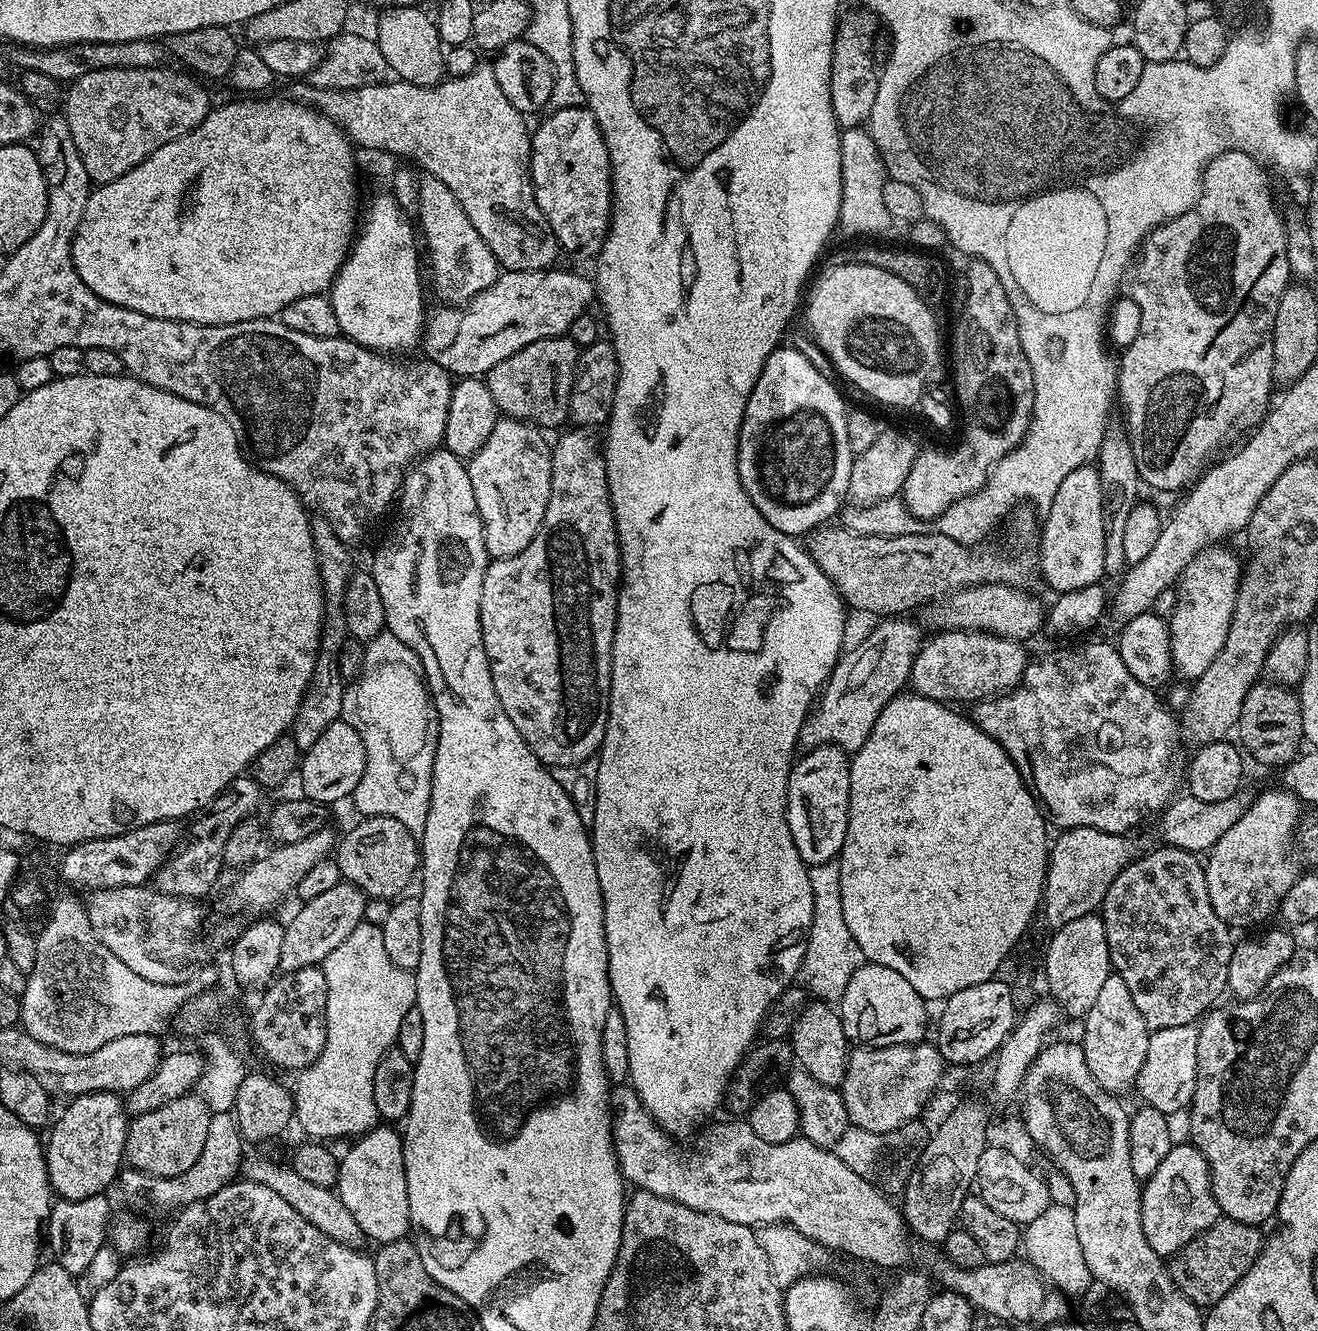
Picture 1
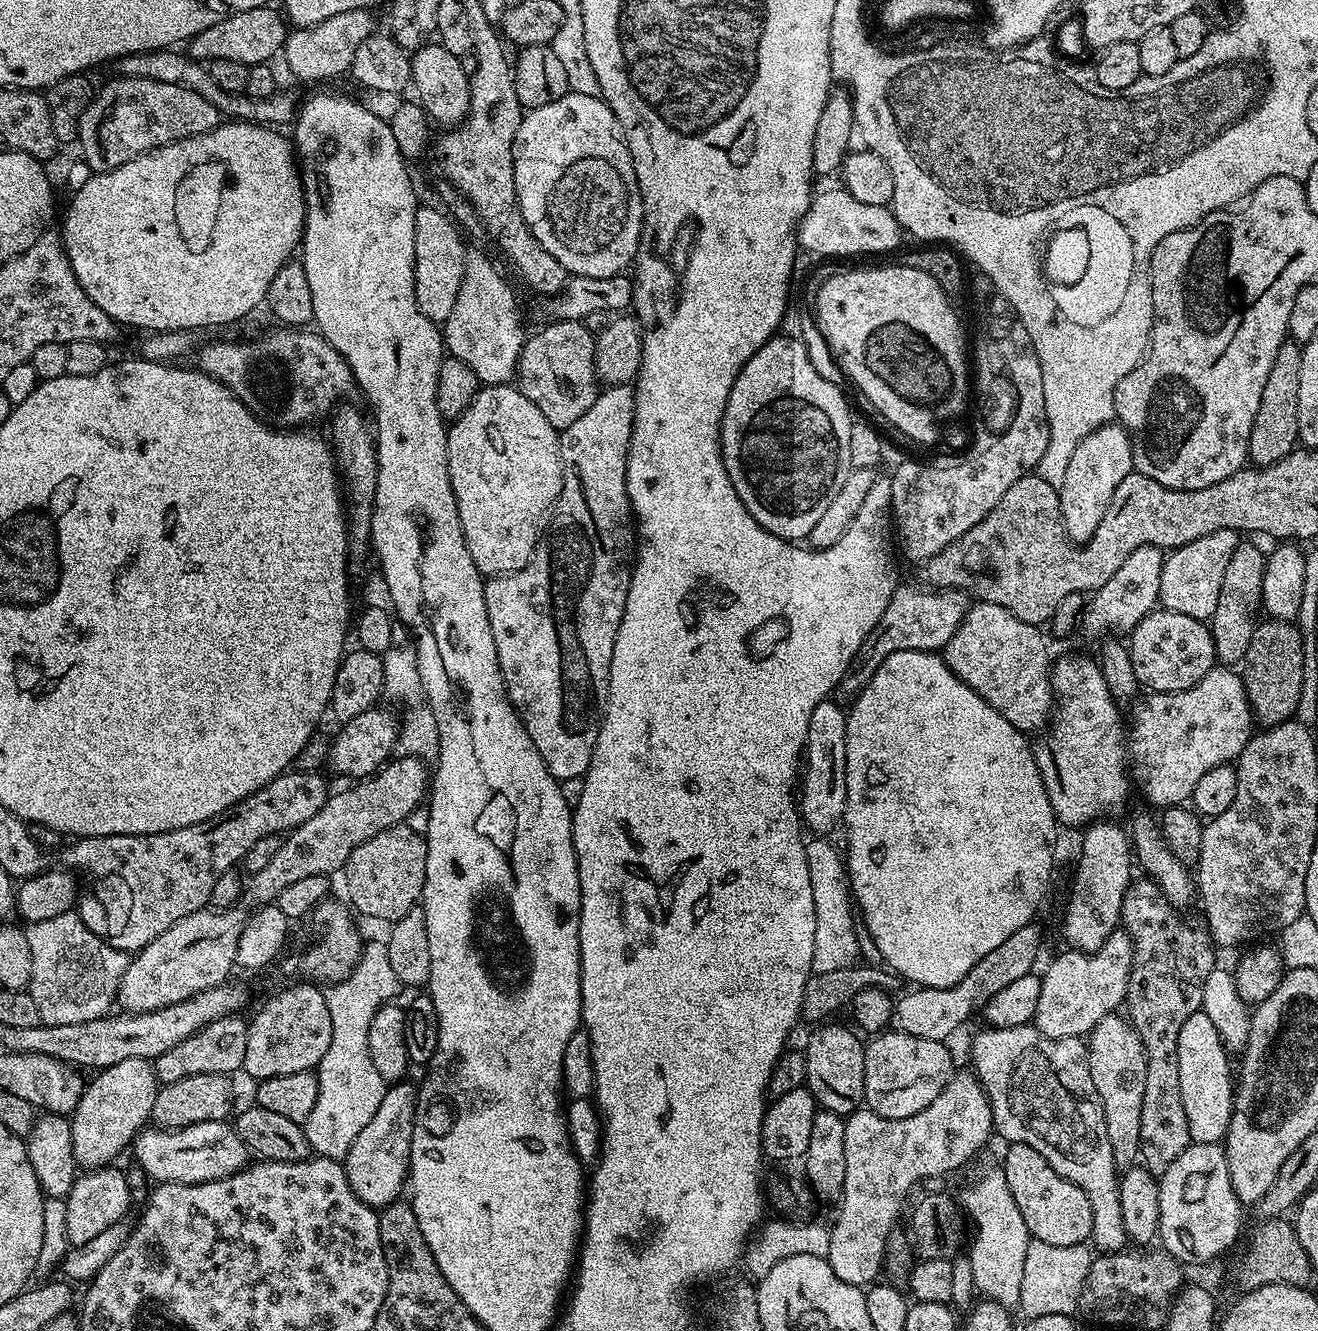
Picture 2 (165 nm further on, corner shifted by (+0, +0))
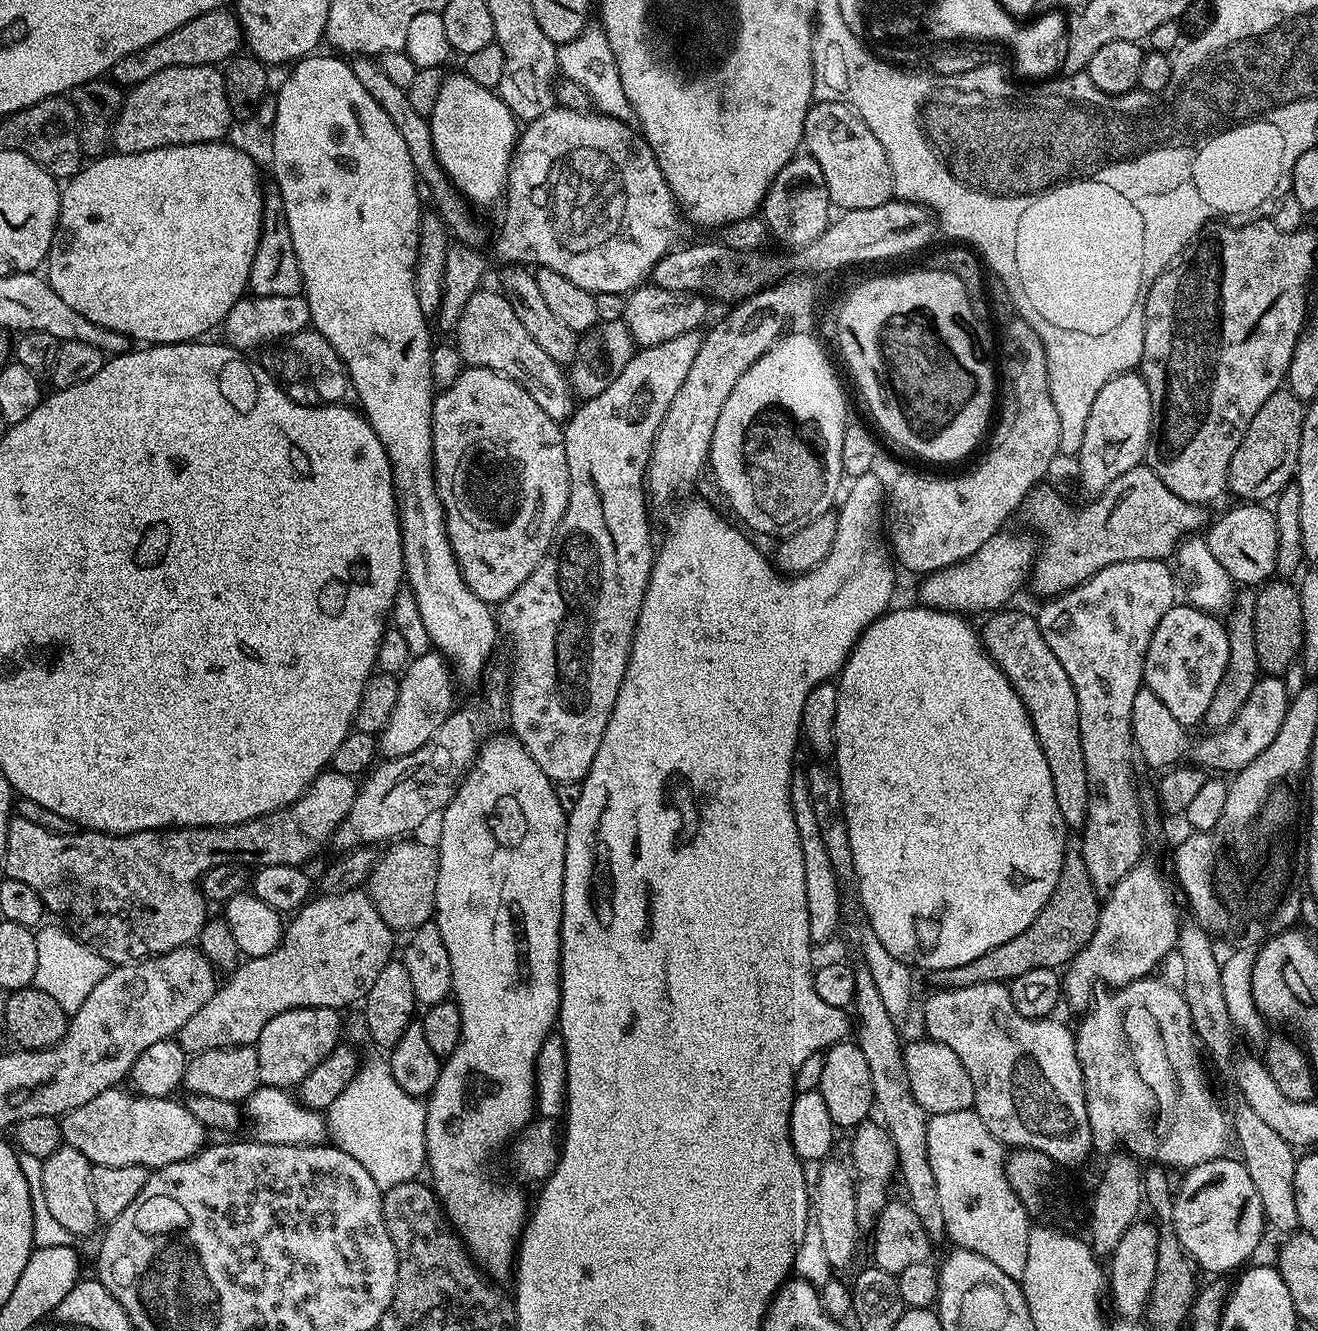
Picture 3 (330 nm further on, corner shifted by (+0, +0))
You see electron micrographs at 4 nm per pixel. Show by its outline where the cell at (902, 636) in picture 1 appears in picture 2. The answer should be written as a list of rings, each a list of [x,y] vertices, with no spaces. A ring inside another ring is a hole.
[[[901,583],[894,590],[890,598],[890,606],[886,606],[886,614],[878,618],[878,626],[870,630],[868,641],[858,650],[856,659],[849,672],[843,678],[843,691],[855,694],[864,687],[866,682],[882,666],[882,662],[890,654],[902,650],[922,650],[923,652],[936,652],[950,642],[954,630],[964,620],[964,613],[970,607],[970,600],[965,593],[955,588],[933,590],[927,586],[915,588],[912,584]]]

